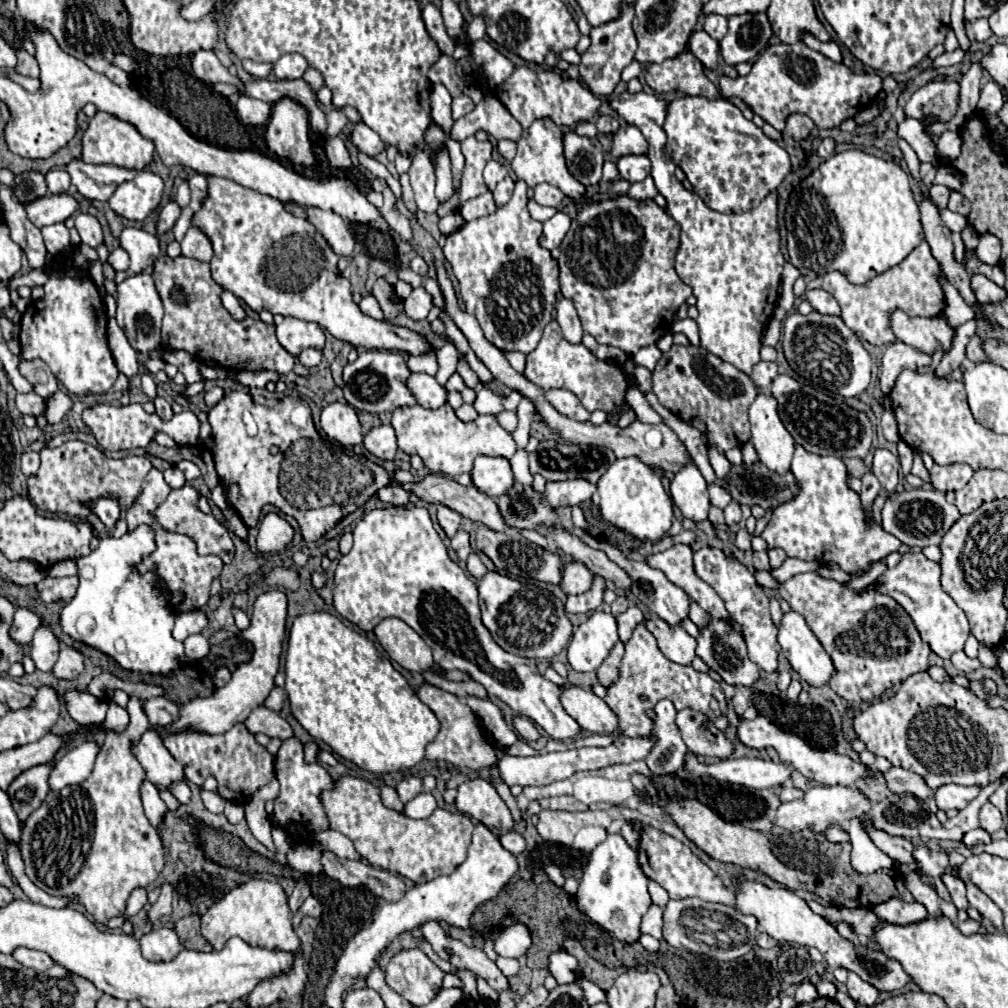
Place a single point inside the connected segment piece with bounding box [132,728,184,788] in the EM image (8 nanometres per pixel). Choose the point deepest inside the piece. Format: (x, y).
(160, 767)

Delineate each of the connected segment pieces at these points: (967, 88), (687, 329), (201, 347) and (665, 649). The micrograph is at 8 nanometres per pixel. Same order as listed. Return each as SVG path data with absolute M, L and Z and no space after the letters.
M972 64L970 70L962 76L960 82L960 106L958 112L954 114L954 118L950 122L938 122L938 124L930 124L930 128L926 130L930 134L930 138L936 142L938 134L946 132L946 130L960 130L966 122L968 116L974 114L976 104L978 104L978 92L980 92L980 78L982 78L982 66L980 64Z
M684 318L684 320L676 320L674 324L672 324L672 332L676 334L676 332L682 332L682 334L686 334L688 336L688 340L696 346L700 340L698 340L698 326L696 326L696 322L692 320L692 318Z
M160 256L154 262L154 282L158 288L158 294L164 302L164 320L162 320L162 344L172 350L186 350L200 362L218 362L222 368L240 372L240 370L276 370L278 374L288 374L294 368L296 358L282 348L282 344L276 340L276 328L274 324L266 322L250 322L250 318L236 320L230 316L230 312L220 302L222 288L212 280L210 268L206 262L192 260L192 258L168 258Z
M654 618L646 622L648 630L654 634L654 638L658 640L658 648L662 650L662 654L666 658L670 658L672 662L678 664L690 664L696 648L696 640L684 632L682 626L670 626L668 622Z

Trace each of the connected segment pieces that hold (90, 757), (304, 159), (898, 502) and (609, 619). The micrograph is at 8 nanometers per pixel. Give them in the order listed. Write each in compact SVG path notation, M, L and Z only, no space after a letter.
M84 740L78 746L70 748L62 760L58 758L54 764L54 770L50 774L50 790L62 790L64 786L70 784L80 784L82 780L86 780L92 772L94 760L100 752L100 744L96 744L94 740Z
M284 98L274 104L268 128L266 128L268 148L296 164L314 164L308 138L308 112L304 106Z
M914 488L914 490L904 490L902 494L892 494L882 508L882 528L894 534L902 544L918 548L940 544L948 528L958 518L960 518L958 508L950 504L940 490L934 488Z
M594 612L572 636L568 662L578 672L598 670L618 642L618 622L612 614Z

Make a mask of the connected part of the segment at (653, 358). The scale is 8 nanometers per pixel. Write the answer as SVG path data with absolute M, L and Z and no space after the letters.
M652 344L652 346L642 348L642 350L640 350L638 354L634 354L632 358L634 358L640 366L646 366L648 370L652 370L652 368L656 366L656 362L660 360L660 356L662 356L660 348L656 348L656 344Z

